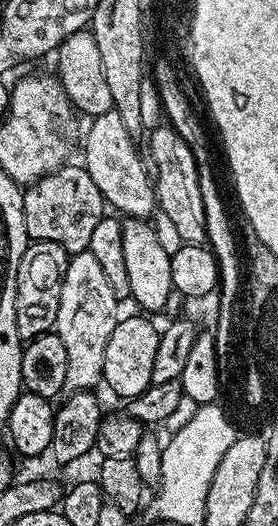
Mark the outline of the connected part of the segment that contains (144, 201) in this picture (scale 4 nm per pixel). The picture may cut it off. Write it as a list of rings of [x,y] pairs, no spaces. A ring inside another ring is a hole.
[[[114,111],[91,117],[89,124],[92,125],[89,126],[88,133],[84,136],[84,160],[82,159],[82,166],[90,174],[90,178],[94,178],[94,186],[98,186],[98,190],[104,195],[105,205],[112,207],[113,204],[117,208],[117,210],[115,209],[117,213],[125,212],[123,215],[128,218],[151,217],[151,212],[155,213],[158,208],[156,189],[150,179],[149,165],[146,163],[142,152],[142,157],[140,157],[140,152],[136,149],[137,141],[130,134],[130,130],[126,130],[125,124],[122,123],[122,118]]]

